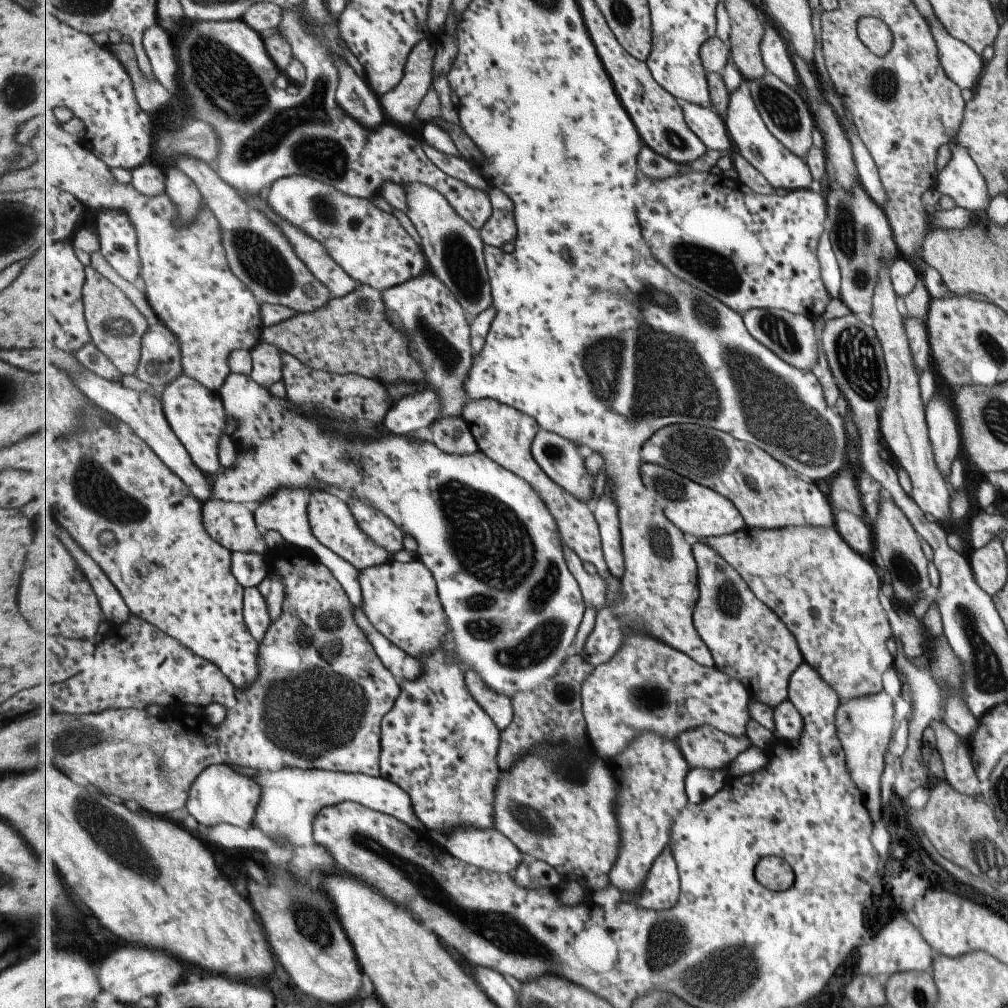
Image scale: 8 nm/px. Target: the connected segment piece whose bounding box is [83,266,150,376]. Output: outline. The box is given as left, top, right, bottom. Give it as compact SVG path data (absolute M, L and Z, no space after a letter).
M93 266L87 268L87 285L83 292L87 310L87 325L92 342L119 368L123 375L136 375L142 357L142 339L150 330L147 318L131 302L131 298L121 292L111 280L107 280Z

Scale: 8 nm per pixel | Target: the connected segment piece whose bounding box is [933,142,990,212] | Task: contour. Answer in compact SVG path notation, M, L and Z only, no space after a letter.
M955 142L947 146L951 150L951 158L937 172L933 189L941 195L949 196L957 207L969 212L986 210L990 198L975 164Z

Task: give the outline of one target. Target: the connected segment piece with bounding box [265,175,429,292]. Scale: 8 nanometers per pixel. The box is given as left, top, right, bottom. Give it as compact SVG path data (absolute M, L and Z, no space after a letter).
M296 175L275 182L265 200L284 222L321 242L335 262L361 285L383 292L429 271L422 246L403 228L397 216L377 208L369 199L344 194L306 175Z

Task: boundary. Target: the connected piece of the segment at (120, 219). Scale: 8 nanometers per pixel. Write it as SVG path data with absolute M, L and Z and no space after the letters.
M121 208L100 210L97 216L101 238L101 255L129 283L139 278L142 270L138 231L132 219Z

